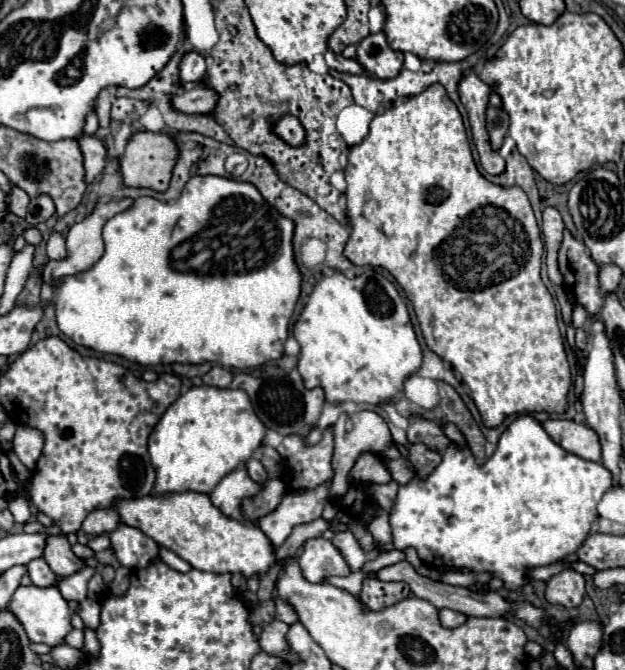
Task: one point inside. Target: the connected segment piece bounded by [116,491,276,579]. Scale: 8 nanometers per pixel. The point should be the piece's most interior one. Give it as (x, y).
(187, 523)

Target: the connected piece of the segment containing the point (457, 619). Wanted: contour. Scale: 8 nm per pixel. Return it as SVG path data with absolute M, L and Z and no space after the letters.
M440 609L440 623L442 623L444 627L454 629L454 627L462 625L466 619L468 619L468 617L464 617L464 613L456 613L456 611L452 611L452 609Z

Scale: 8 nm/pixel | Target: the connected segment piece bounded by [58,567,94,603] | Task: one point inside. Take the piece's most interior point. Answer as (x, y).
(74, 588)

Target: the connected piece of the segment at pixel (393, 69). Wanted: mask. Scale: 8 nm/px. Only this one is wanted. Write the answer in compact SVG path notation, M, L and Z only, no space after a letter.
M380 31L380 33L368 35L366 39L362 39L356 45L356 61L374 79L384 81L384 79L392 79L392 77L396 77L396 73L400 73L404 55L400 51L394 51L388 45L386 35Z

